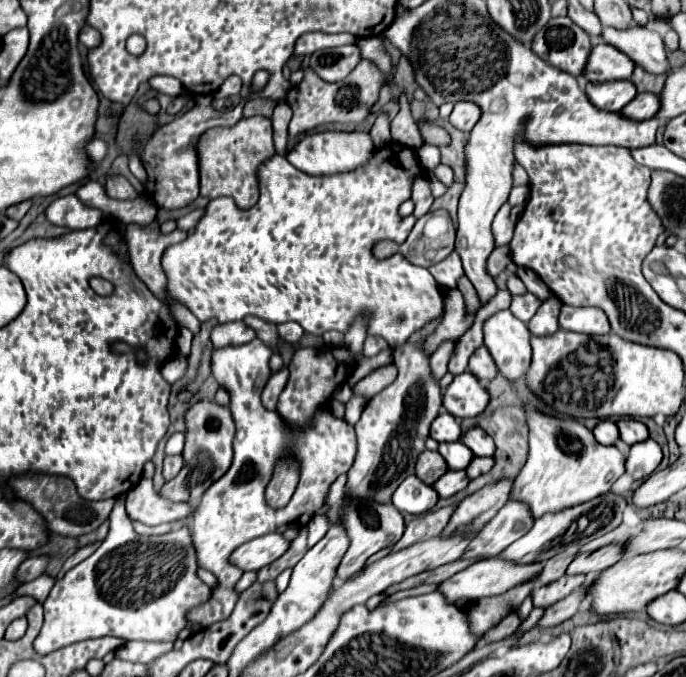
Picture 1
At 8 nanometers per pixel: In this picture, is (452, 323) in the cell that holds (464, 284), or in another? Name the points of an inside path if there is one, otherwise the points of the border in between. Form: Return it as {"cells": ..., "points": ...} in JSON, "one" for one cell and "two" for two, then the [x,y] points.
{"cells":"two","points":[[456,288],[459,289],[459,291],[462,293],[463,301],[465,304],[465,311],[468,314],[474,314]]}

